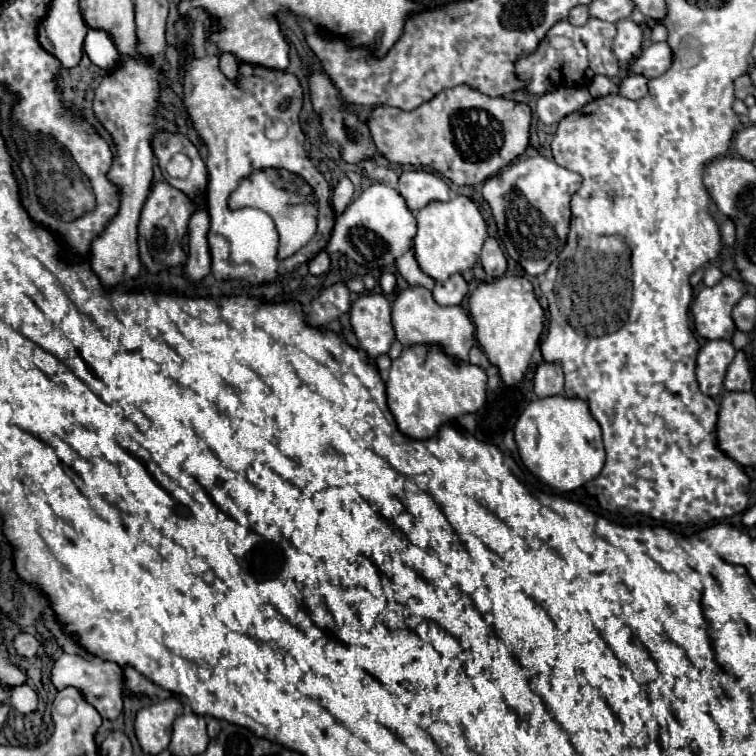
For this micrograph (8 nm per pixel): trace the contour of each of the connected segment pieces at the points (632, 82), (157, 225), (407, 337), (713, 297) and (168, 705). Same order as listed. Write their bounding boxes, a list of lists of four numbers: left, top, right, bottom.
[[618,75,648,99],[138,181,196,273],[392,285,474,361],[692,277,746,339],[134,699,184,755]]

